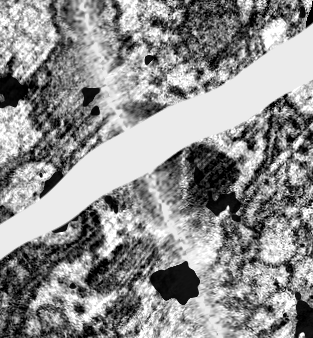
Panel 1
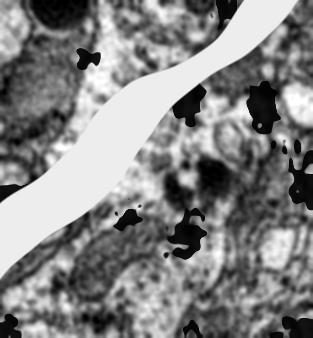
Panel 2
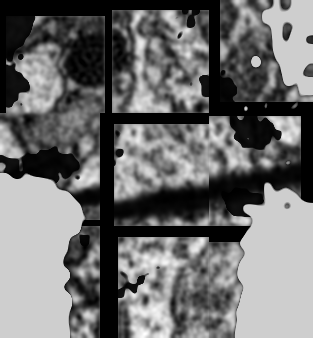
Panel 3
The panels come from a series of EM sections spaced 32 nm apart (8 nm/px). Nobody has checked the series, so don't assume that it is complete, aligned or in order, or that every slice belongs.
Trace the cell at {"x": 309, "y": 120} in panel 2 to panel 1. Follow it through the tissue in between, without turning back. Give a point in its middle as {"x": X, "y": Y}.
{"x": 302, "y": 92}

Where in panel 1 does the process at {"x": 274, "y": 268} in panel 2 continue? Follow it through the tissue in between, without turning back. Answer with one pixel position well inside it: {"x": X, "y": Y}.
{"x": 278, "y": 241}

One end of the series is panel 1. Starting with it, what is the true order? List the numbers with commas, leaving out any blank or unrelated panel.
1, 3, 2

